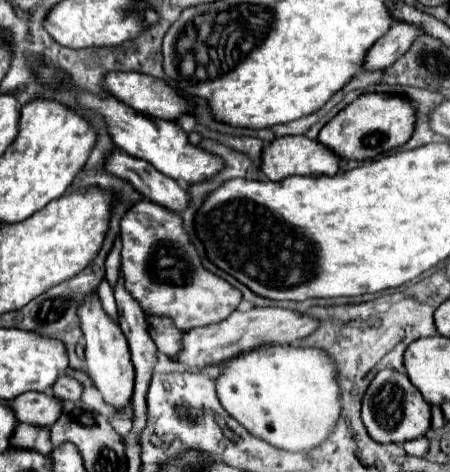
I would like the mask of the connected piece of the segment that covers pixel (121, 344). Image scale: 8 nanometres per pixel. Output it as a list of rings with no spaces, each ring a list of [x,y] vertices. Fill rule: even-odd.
[[[88,294],[78,308],[78,320],[86,342],[86,364],[94,386],[100,390],[104,402],[116,410],[122,410],[130,404],[134,390],[134,366],[130,362],[130,350],[126,336],[120,326],[104,312],[98,294]]]

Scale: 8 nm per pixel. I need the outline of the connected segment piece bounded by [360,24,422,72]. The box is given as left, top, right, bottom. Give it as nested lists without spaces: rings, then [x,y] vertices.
[[[392,24],[392,28],[366,52],[364,64],[360,66],[364,72],[376,72],[390,68],[406,50],[416,36],[422,32],[418,28],[408,28],[406,24]]]

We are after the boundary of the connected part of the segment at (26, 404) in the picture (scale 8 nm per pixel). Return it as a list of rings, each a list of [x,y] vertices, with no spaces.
[[[28,392],[8,402],[20,424],[50,428],[60,418],[60,404],[48,396],[48,392]]]

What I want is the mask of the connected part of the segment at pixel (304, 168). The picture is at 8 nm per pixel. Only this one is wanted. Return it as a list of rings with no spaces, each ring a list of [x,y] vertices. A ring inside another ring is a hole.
[[[282,136],[270,142],[270,146],[262,148],[260,170],[268,180],[284,180],[286,176],[334,176],[338,172],[338,156],[334,156],[320,142],[310,140],[306,136]]]

